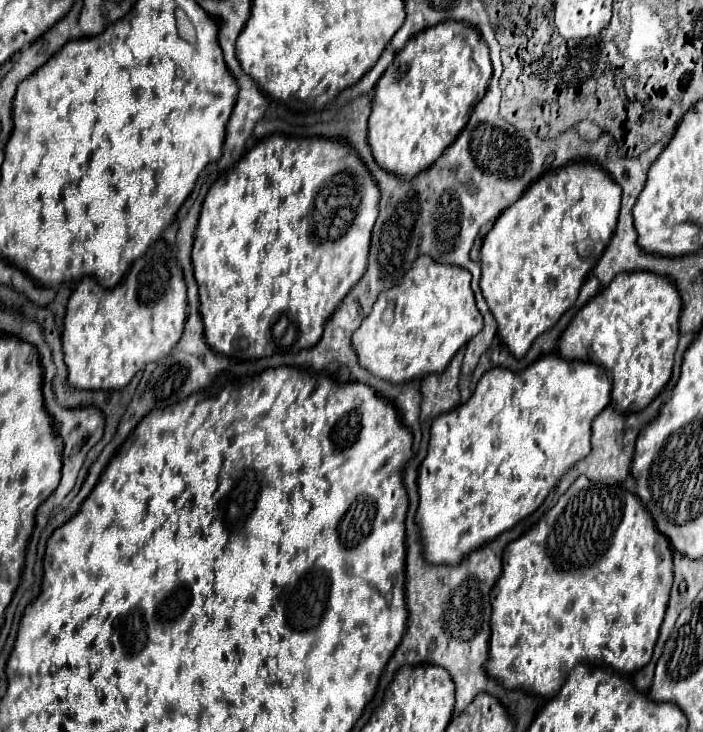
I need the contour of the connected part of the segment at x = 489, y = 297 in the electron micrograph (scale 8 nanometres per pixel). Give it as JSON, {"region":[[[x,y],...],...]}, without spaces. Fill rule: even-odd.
{"region":[[[571,161],[555,173],[539,177],[519,201],[501,213],[493,229],[485,235],[481,247],[481,291],[499,325],[501,341],[517,359],[577,301],[583,281],[597,265],[615,231],[619,205],[621,189],[601,165],[595,165],[595,161]]]}

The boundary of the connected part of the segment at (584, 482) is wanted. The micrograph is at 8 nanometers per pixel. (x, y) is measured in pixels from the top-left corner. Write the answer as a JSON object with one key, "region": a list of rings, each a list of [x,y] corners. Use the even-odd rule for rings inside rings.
{"region":[[[579,477],[567,493],[557,501],[557,505],[545,513],[545,517],[523,537],[517,541],[511,541],[505,549],[503,555],[503,571],[499,581],[495,583],[491,591],[491,605],[493,605],[493,617],[491,617],[491,641],[489,641],[489,661],[487,661],[487,671],[491,677],[499,679],[505,689],[527,689],[537,695],[549,697],[559,693],[563,687],[563,681],[567,679],[567,673],[583,661],[595,663],[595,665],[607,665],[623,675],[631,675],[637,669],[645,667],[653,655],[655,641],[659,637],[659,627],[669,603],[669,593],[673,585],[673,551],[667,541],[657,529],[655,521],[651,521],[651,513],[647,513],[647,507],[629,493],[621,485],[609,485],[609,483],[593,483],[587,477]]]}

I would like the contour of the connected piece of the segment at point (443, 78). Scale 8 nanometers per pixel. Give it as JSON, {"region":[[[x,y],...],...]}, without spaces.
{"region":[[[443,21],[411,37],[397,53],[395,61],[387,67],[381,81],[375,85],[373,113],[369,117],[369,147],[375,161],[389,173],[407,179],[435,163],[443,149],[455,141],[459,131],[465,127],[473,107],[483,99],[491,73],[489,47],[473,25],[461,21]]]}

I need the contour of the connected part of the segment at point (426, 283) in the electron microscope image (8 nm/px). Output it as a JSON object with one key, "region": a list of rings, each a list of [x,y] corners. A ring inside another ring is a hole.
{"region":[[[417,257],[399,285],[381,293],[373,311],[353,333],[353,347],[359,365],[379,379],[407,383],[427,373],[439,373],[451,357],[479,331],[483,317],[475,307],[471,291],[471,273],[463,267],[439,265],[431,257]],[[387,307],[393,307],[393,323],[383,321]]]}

